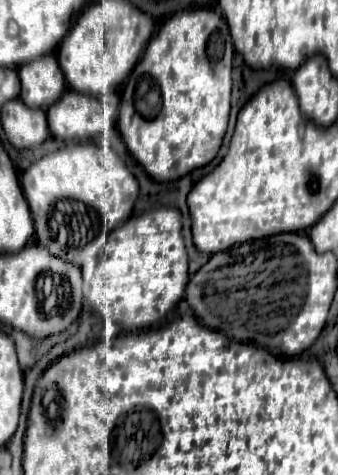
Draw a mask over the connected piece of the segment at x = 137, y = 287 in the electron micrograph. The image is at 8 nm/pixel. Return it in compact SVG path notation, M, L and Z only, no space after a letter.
M157 208L157 210L145 212L145 214L141 214L141 216L135 216L135 218L127 220L123 226L115 228L115 230L109 234L108 238L107 235L105 235L93 239L91 241L91 254L97 254L97 260L95 260L93 264L91 264L91 260L87 260L87 262L83 262L83 266L77 266L77 268L81 270L81 301L91 300L93 312L101 314L103 318L111 318L113 322L117 322L117 324L123 326L125 330L147 328L147 326L159 322L163 316L167 316L166 314L173 310L179 303L179 300L183 298L183 294L185 294L185 286L187 286L187 282L189 282L189 272L187 272L187 264L189 264L189 262L187 262L185 242L183 242L183 236L181 236L181 214L179 214L179 210L175 210L175 208Z

